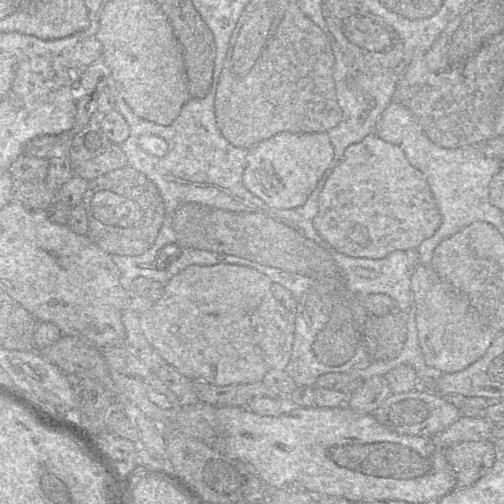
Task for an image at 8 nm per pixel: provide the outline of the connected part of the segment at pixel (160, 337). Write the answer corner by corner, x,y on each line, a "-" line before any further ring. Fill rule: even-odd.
226,262
213,265
191,265
166,282
162,296
154,302
150,309
140,314
141,329
149,345
159,354
164,363
170,364
179,373
192,381
204,381
216,386
261,382
269,370
269,367
265,363
263,355
255,342
255,336
251,325
251,316
266,294
271,290
272,283
272,280
267,275
245,265
230,264

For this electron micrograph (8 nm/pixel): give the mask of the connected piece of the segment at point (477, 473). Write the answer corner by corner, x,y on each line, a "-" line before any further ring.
491,439
451,444
445,448
445,457
455,473
456,489
474,484
498,459
497,449

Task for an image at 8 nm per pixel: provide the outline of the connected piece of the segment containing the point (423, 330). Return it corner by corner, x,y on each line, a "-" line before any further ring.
420,263
416,270
410,273
410,280
412,302
416,308
418,340
426,365
442,373
453,373
465,369
481,358
490,347
495,334
480,321
480,316
468,297
441,279
430,264

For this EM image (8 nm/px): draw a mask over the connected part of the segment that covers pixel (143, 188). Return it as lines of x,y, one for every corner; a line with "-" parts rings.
129,164
88,181
82,204
87,215
87,235
107,254
140,255
155,242
164,224
166,208
153,181

